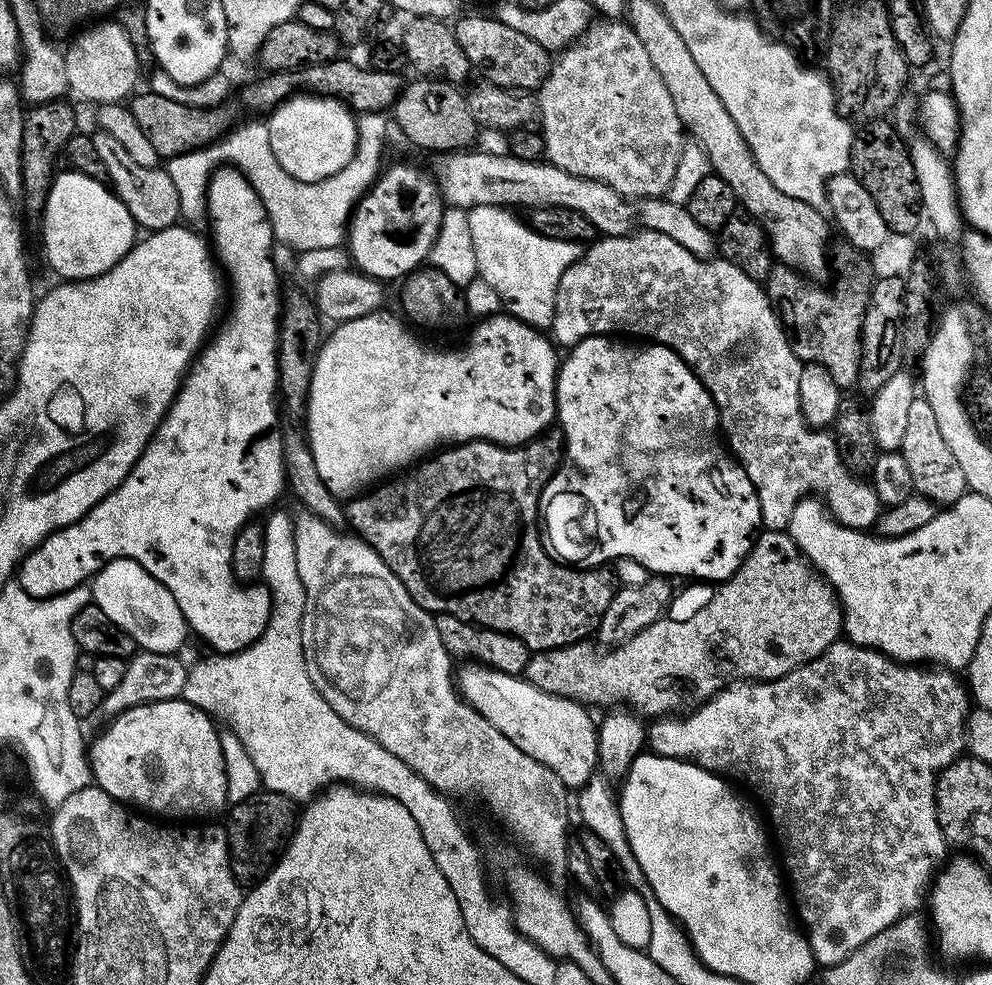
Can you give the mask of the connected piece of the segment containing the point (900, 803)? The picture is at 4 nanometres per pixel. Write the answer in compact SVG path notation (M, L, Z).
M841 638L831 644L818 658L794 669L782 678L729 684L711 700L705 700L696 706L700 708L694 709L689 716L672 714L667 718L653 719L646 732L646 744L658 756L675 756L677 760L687 760L717 774L733 772L736 776L744 775L745 782L760 795L761 802L766 804L768 816L782 850L785 864L783 867L790 885L792 902L799 923L808 937L813 959L832 960L837 957L836 953L838 956L848 957L860 945L890 927L903 915L917 913L923 907L925 892L945 859L948 843L944 839L941 827L938 826L936 776L942 768L954 762L957 756L965 751L965 720L970 713L969 689L962 683L961 677L959 680L956 676L959 675L955 671L939 666L901 664L888 656L883 656L875 648L863 648L861 644Z

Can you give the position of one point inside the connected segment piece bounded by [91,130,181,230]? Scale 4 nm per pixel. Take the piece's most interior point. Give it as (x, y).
(146, 190)

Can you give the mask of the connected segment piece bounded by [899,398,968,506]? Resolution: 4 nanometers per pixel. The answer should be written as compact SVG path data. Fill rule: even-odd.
M918 398L910 402L910 410L906 414L906 434L902 438L899 451L906 458L906 466L910 466L910 478L914 478L914 486L919 495L932 500L937 506L951 506L957 498L968 491L966 477L954 458L950 446L946 446L938 421L934 418L934 409L930 402Z

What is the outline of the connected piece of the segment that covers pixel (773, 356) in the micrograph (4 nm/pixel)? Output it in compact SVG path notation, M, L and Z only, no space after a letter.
M637 230L628 236L601 235L562 274L550 324L551 339L560 346L571 346L588 336L623 334L664 344L691 366L702 364L702 377L708 378L704 383L706 390L718 396L716 409L720 412L723 439L724 436L728 439L731 455L744 467L758 494L760 523L765 529L787 529L796 503L813 494L823 497L836 521L848 528L871 529L880 517L882 505L878 494L867 479L858 478L844 464L835 435L828 430L813 430L804 420L798 394L802 361L794 354L767 291L729 260L695 256L686 246L678 246L674 238L647 230Z

